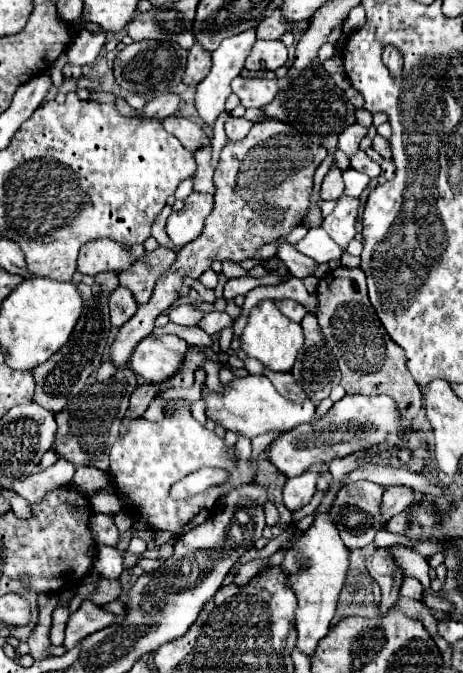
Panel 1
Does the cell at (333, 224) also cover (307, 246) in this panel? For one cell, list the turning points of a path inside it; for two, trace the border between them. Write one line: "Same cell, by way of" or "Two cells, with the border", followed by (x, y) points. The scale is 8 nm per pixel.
Two cells, with the border (322, 226), (324, 228), (324, 231), (326, 231), (326, 233), (342, 248), (342, 251), (344, 253)

